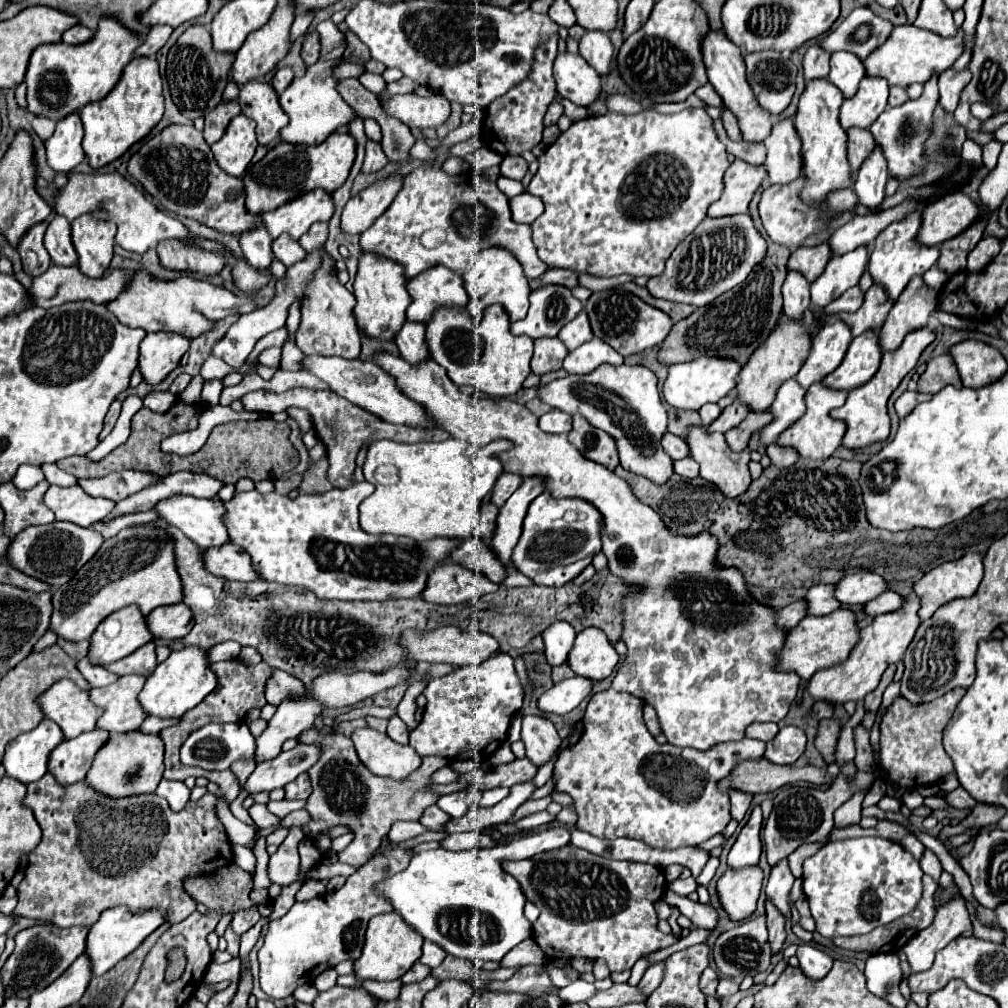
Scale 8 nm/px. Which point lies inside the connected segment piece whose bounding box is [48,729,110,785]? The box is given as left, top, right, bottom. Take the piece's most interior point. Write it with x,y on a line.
70,761

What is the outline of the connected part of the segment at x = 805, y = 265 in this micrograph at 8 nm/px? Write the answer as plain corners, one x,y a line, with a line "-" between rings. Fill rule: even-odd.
828,243
816,245
816,247
800,247
798,251
792,251
786,269
788,271
800,271
800,275
806,277
806,281
814,281
818,279
818,275
822,275
826,263
830,261
830,247

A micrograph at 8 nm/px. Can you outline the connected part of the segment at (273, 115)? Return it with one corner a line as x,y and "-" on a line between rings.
250,81
240,89
242,113
256,121
256,135
262,147
272,149
280,141
280,129
288,123
288,115
278,103
278,95
264,81

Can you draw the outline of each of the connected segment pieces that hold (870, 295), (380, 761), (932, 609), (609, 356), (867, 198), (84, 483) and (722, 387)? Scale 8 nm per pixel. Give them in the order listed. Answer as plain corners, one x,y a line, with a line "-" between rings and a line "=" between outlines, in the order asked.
876,283
866,291
866,299
864,305
854,311
854,313
842,313
838,315
838,319
842,319
844,323
850,325
854,335
862,335
868,329
878,329
884,325
890,309
892,309
892,299
886,299
886,291
882,291
882,287
878,287
=
372,727
354,729
350,737
360,761
374,775
406,779
422,763
422,757
410,745
398,745
386,733
378,733
=
966,553
962,559
944,563
942,567
936,567
930,573
926,573
920,581
914,583
914,593
922,599
922,607
918,611
920,619
922,621
930,619
942,605
946,605
958,597
972,597
982,581
982,573
984,573
984,565
982,565
982,555
978,555
978,553
=
594,337
592,341
580,345
576,351
568,353
568,357
564,359
564,369
574,375
586,375
598,369
600,365
622,365
622,363
624,359
622,355
618,355
618,351
614,351
602,339
=
876,147
874,153
864,161
856,175
854,191
858,195
858,203
864,205
870,213
880,211
880,205
884,201
884,187
888,181
886,171
886,159
882,157
882,151
=
122,471
122,473
110,473
104,477
88,477
78,479
78,485
94,497
106,497
114,503
160,481
160,477
150,473
138,473
138,471
=
698,357
688,363
678,363
668,367
668,379
664,383
664,399
676,409
692,409
698,411
704,403
716,403
726,397
736,387
736,375
740,365
730,359
718,357

